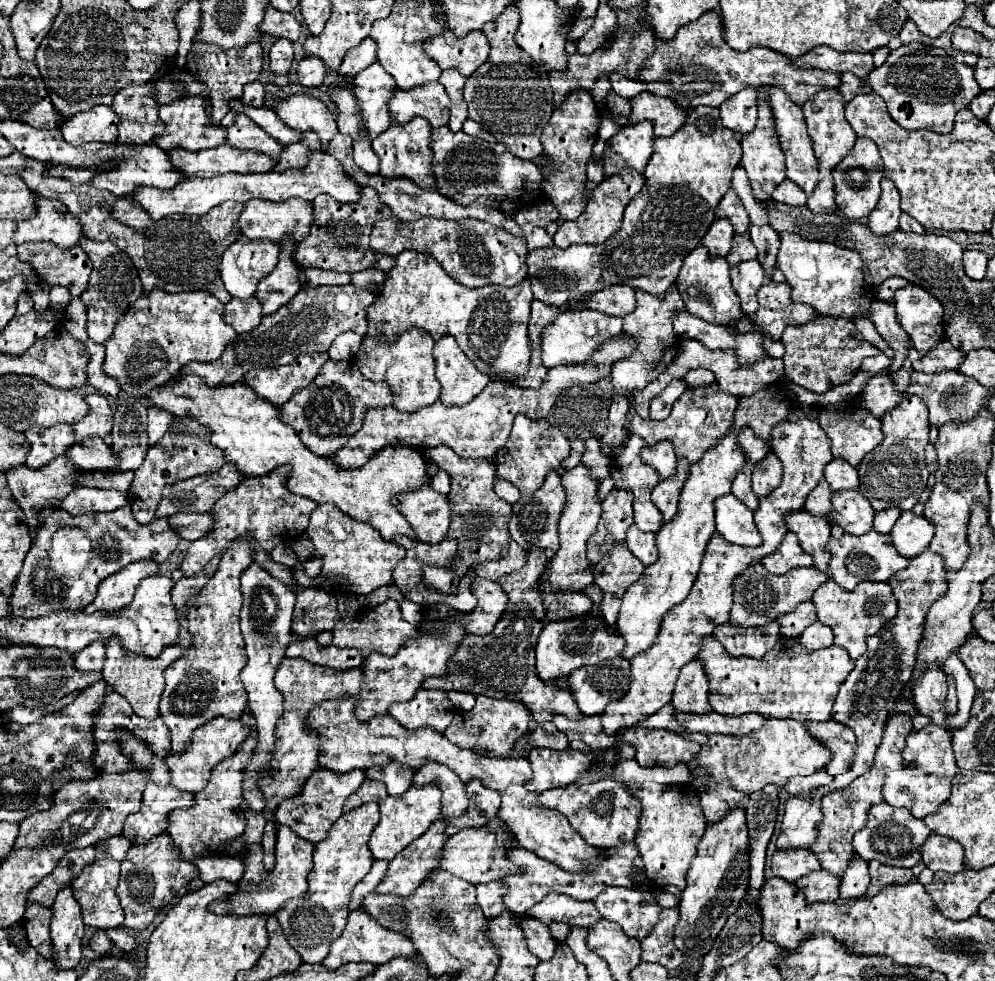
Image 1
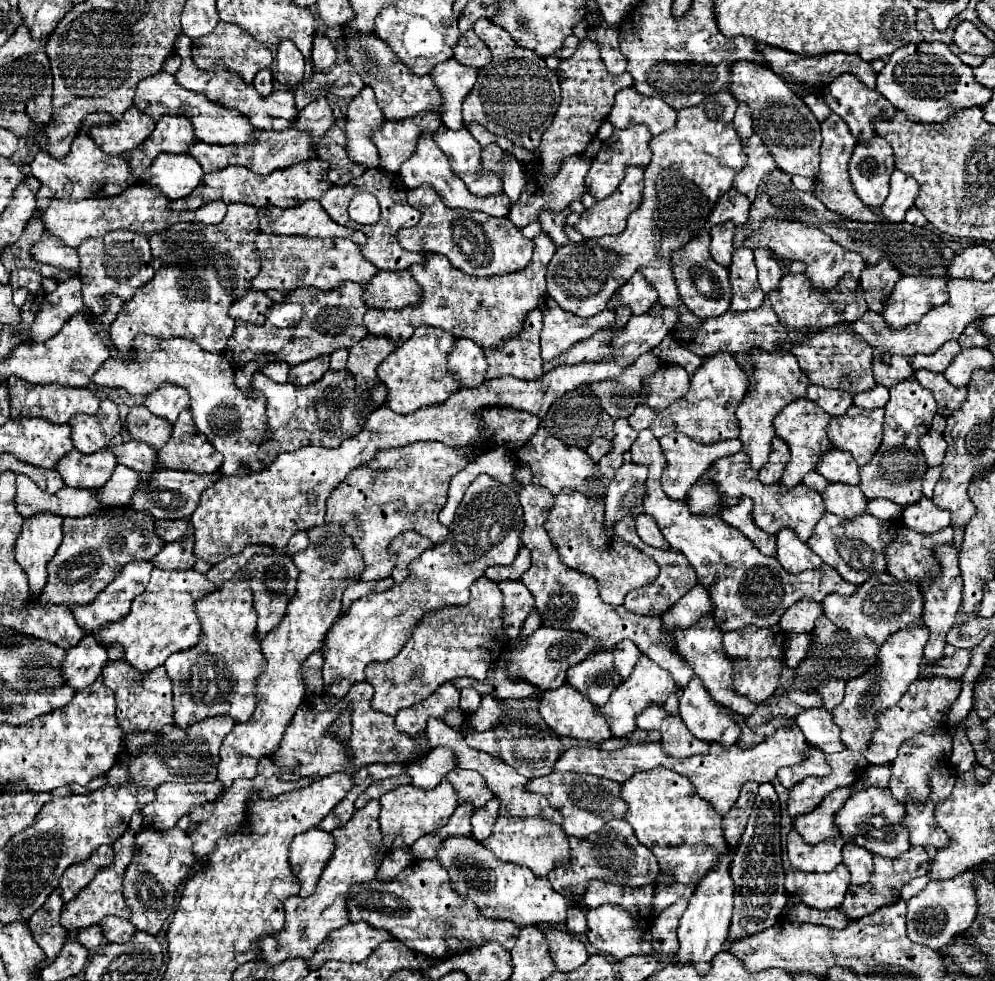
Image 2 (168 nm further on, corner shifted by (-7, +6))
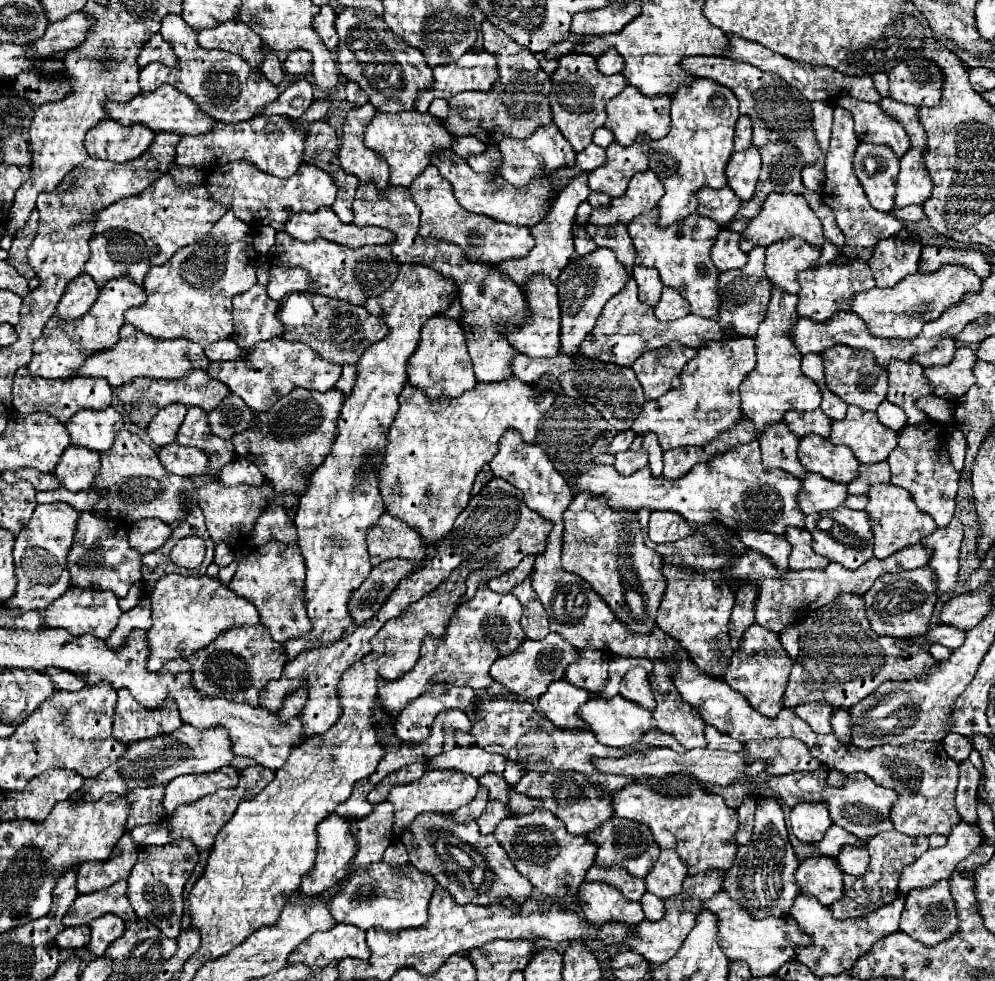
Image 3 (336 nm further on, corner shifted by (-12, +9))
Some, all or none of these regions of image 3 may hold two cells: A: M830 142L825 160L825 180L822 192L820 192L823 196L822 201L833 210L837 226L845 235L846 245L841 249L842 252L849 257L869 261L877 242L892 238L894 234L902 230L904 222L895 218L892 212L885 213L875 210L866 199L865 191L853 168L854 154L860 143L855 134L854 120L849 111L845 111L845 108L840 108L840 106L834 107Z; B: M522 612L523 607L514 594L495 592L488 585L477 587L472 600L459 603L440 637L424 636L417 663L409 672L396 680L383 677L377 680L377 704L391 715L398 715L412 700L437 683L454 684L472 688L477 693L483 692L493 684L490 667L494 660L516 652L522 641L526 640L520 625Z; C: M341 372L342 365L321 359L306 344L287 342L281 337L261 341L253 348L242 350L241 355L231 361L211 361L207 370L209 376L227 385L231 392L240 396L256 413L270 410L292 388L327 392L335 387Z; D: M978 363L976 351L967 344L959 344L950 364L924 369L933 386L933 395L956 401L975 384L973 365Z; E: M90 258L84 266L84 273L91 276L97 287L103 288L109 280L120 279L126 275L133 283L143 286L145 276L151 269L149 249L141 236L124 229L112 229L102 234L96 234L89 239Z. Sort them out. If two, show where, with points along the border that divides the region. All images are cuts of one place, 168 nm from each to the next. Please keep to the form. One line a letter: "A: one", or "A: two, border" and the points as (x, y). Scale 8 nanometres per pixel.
A: one
B: one
C: one
D: one
E: one

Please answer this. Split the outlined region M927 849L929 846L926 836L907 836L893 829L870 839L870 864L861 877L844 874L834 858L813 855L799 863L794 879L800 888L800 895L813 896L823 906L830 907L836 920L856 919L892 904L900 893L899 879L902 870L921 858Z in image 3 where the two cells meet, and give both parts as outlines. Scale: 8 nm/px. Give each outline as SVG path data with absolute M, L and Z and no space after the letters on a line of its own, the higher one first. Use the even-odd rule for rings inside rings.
M898 830L881 832L878 836L873 836L869 841L870 864L867 871L861 877L844 874L844 895L830 906L830 910L836 920L856 919L868 916L869 913L875 912L878 908L892 904L893 900L899 895L899 879L901 872L908 864L913 864L929 849L928 839L926 836L907 836L898 832Z
M813 855L799 863L794 879L800 895L813 896L830 907L844 895L844 873L840 864L828 856Z

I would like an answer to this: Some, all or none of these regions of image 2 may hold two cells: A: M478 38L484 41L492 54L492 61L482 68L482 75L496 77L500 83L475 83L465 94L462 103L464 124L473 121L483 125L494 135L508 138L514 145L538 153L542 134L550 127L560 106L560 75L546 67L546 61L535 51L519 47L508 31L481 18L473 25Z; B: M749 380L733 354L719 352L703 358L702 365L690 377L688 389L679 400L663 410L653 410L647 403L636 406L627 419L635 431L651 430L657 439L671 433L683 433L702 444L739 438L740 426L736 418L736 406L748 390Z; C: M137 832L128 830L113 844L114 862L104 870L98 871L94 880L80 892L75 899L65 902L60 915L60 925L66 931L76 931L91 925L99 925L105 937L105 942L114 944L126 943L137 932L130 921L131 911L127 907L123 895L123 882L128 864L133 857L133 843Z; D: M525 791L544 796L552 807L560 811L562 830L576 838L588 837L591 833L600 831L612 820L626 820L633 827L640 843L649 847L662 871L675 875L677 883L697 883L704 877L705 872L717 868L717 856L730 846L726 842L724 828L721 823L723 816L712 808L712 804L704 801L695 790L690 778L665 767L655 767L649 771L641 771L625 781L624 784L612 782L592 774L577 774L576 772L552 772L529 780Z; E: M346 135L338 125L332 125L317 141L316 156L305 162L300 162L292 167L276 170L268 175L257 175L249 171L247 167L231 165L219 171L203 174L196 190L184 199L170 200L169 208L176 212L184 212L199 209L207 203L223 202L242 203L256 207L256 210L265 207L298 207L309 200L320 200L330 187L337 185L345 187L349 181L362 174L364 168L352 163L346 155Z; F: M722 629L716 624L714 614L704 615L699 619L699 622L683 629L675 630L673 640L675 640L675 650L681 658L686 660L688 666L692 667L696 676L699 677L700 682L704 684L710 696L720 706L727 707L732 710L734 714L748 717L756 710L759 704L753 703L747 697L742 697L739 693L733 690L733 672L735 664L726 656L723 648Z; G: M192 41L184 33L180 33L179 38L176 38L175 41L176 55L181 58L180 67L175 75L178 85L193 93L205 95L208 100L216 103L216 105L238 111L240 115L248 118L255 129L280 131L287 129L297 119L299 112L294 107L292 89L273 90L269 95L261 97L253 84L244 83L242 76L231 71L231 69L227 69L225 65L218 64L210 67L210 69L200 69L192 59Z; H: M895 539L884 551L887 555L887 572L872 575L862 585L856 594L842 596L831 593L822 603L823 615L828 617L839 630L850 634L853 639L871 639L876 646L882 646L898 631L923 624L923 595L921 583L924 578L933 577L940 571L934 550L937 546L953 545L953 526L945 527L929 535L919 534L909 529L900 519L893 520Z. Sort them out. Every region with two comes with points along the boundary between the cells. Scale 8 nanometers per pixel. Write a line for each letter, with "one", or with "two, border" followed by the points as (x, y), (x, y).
A: one
B: one
C: two, border (128, 918), (107, 915), (97, 923)
D: two, border (621, 784), (619, 796), (627, 806), (623, 814), (625, 819)
E: two, border (317, 158), (322, 159), (327, 164), (326, 178), (333, 185)
F: one
G: one
H: two, border (886, 572), (899, 579), (916, 582), (920, 586)

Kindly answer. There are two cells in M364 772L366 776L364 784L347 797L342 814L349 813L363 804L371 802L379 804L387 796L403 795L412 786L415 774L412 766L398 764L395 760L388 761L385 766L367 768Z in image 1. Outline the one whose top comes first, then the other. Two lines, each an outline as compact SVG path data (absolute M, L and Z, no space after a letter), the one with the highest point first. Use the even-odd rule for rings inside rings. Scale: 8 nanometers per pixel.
M395 760L388 761L388 764L380 767L372 767L364 770L366 778L379 781L385 785L388 796L399 796L406 793L412 786L412 766L398 764Z
M365 778L364 784L360 785L360 789L351 793L345 800L342 814L349 813L349 811L352 811L363 804L371 802L377 802L377 804L379 804L386 799L387 796L388 794L384 784L381 784L379 781Z

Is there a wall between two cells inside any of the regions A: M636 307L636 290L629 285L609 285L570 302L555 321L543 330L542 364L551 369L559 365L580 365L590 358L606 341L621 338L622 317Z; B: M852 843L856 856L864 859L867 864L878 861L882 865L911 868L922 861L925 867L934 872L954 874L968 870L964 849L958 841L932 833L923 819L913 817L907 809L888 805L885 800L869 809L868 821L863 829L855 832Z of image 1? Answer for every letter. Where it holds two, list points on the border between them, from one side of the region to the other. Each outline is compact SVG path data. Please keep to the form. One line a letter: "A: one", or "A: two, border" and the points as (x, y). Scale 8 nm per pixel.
A: two, border (565, 309), (579, 310), (588, 307), (621, 317)
B: two, border (932, 833), (919, 848), (922, 860)

